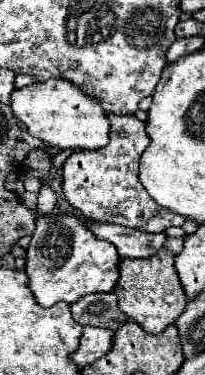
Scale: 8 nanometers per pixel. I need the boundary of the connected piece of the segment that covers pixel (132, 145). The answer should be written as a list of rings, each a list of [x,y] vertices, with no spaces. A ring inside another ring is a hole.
[[[108,115],[110,119],[110,143],[102,149],[96,151],[74,151],[68,161],[64,163],[64,183],[62,183],[62,191],[68,199],[68,203],[82,213],[86,219],[90,221],[104,221],[104,223],[116,223],[116,225],[124,225],[124,227],[132,227],[138,231],[148,231],[148,233],[162,233],[172,225],[182,225],[186,219],[174,211],[168,211],[164,207],[160,207],[142,187],[140,179],[138,179],[138,161],[140,155],[144,153],[144,149],[148,147],[150,139],[146,137],[144,131],[144,123],[138,121],[134,115]]]

